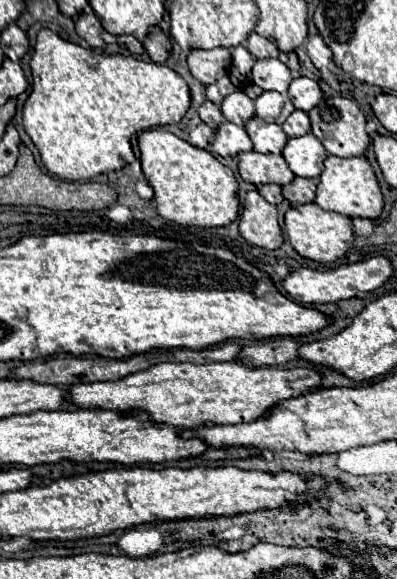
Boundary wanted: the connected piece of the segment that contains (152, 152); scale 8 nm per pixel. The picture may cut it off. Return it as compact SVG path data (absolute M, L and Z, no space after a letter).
M144 130L138 134L138 148L140 148L140 162L142 172L148 184L154 188L154 204L162 218L182 224L182 226L198 226L198 228L214 228L214 226L228 226L238 218L240 202L238 202L238 182L232 170L220 164L210 152L200 150L186 140L174 136L166 130Z

